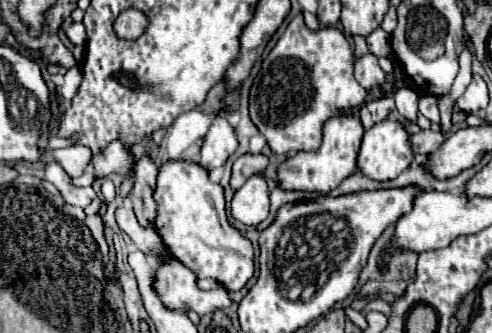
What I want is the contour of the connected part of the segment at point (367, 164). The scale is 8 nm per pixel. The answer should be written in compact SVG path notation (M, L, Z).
M382 120L364 132L356 168L372 180L386 182L404 172L412 158L404 126L394 120Z

